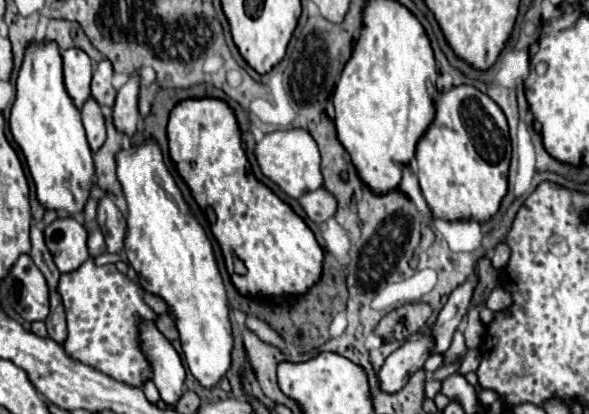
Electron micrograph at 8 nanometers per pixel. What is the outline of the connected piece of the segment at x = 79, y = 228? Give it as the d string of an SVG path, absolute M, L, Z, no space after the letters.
M60 216L44 228L46 246L62 274L74 272L84 264L88 254L88 230L74 216Z

